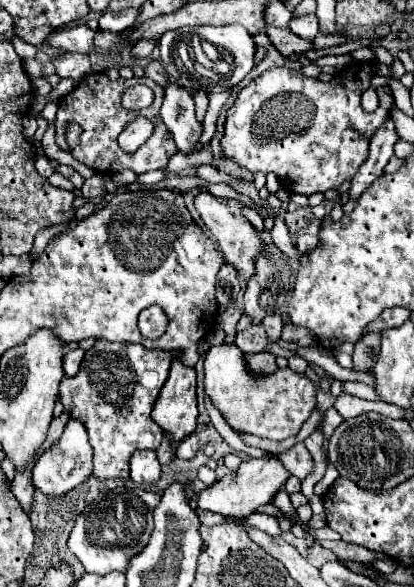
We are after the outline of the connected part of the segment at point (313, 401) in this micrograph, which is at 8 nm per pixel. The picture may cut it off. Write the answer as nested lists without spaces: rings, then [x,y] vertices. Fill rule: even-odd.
[[[221,343],[207,351],[205,393],[209,395],[213,407],[233,427],[233,431],[245,431],[273,441],[283,441],[297,435],[309,415],[317,409],[317,385],[305,373],[279,367],[269,375],[255,375],[245,363],[245,353],[235,343]]]

